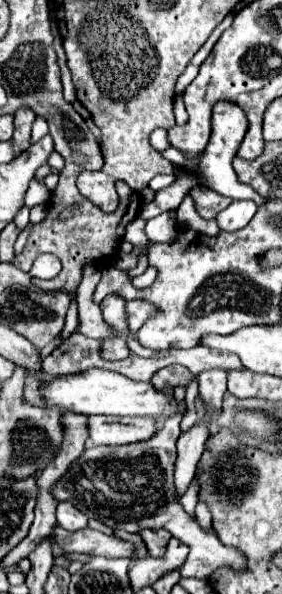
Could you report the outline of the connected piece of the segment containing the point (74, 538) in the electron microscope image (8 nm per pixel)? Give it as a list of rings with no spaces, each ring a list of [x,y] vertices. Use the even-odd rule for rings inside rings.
[[[55,527],[55,541],[65,553],[87,553],[87,555],[103,555],[103,557],[135,557],[135,545],[129,541],[123,541],[115,535],[105,535],[95,529],[87,531],[63,531],[61,527]]]

